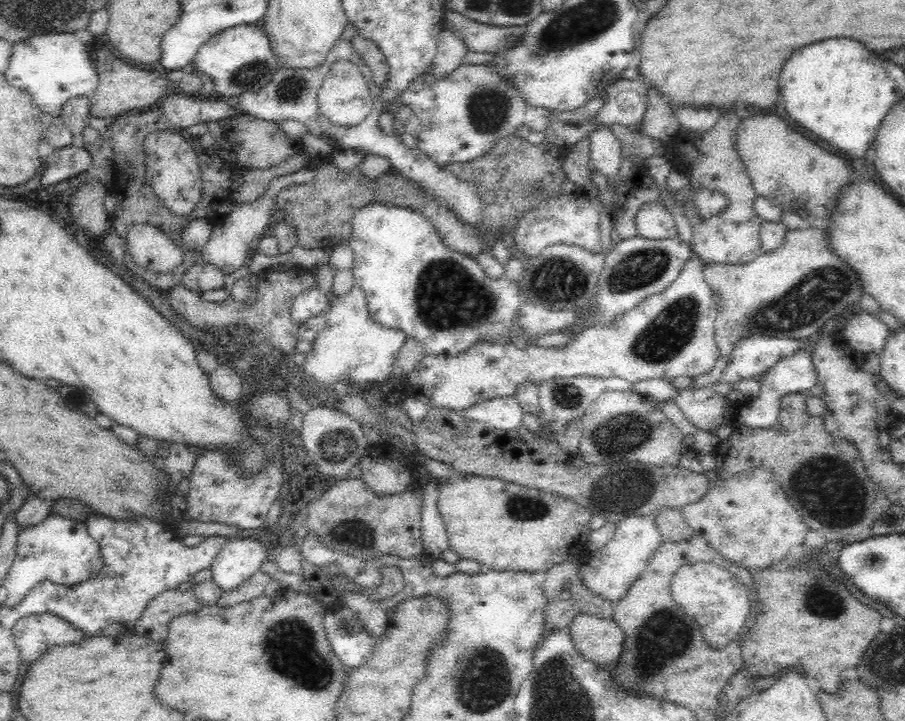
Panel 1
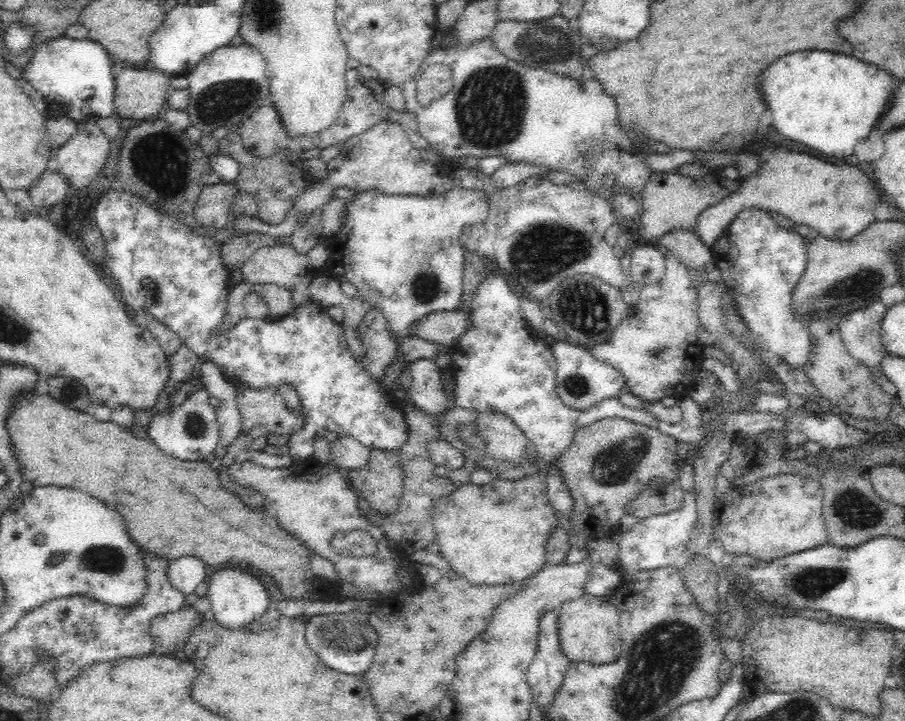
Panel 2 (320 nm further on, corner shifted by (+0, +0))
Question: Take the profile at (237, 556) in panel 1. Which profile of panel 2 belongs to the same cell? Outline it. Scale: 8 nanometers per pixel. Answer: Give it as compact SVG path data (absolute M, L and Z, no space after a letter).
M222 567L208 582L207 597L209 599L214 620L224 628L236 630L254 622L270 608L266 587L262 585L261 576L246 568Z

